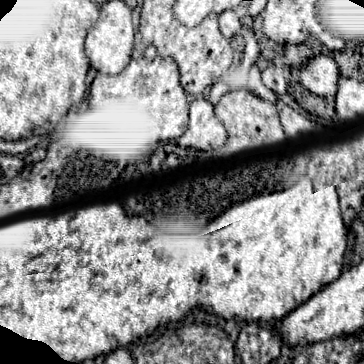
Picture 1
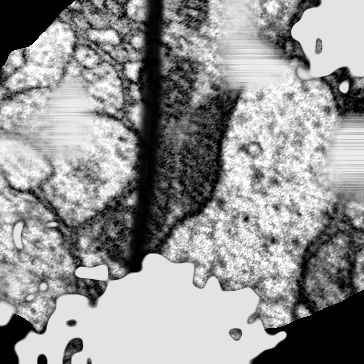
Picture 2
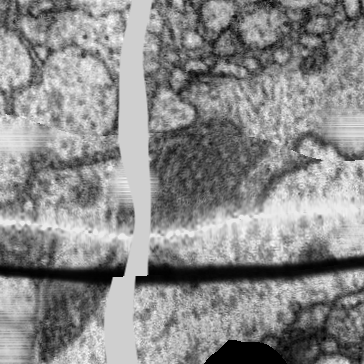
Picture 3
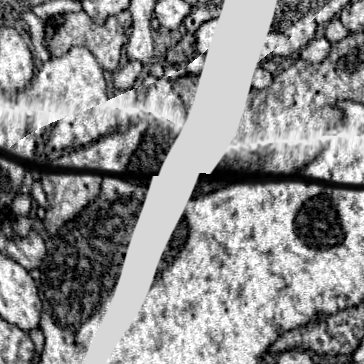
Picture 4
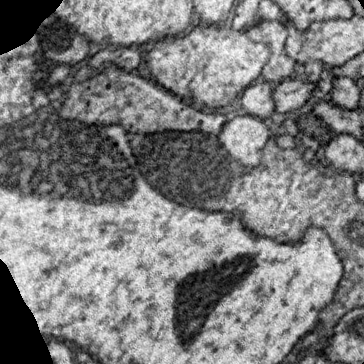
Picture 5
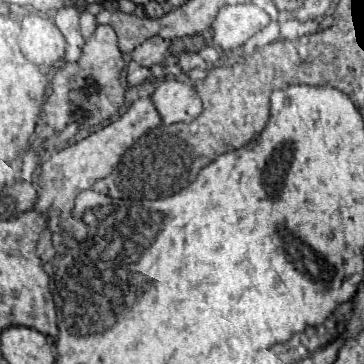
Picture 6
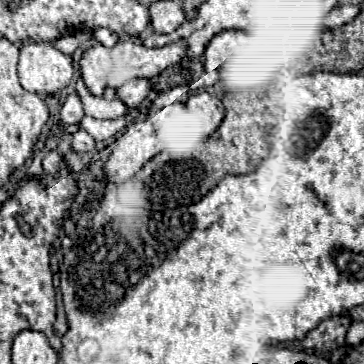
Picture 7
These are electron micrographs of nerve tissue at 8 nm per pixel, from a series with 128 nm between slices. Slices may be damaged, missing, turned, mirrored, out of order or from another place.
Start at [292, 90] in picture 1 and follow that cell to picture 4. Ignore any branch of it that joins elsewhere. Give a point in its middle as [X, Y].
[186, 50]

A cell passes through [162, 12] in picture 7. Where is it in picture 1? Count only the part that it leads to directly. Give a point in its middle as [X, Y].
[322, 75]

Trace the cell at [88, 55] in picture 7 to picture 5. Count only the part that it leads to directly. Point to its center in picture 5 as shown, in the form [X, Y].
[209, 67]

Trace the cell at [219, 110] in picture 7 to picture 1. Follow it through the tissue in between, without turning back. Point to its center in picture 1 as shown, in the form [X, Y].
[203, 131]

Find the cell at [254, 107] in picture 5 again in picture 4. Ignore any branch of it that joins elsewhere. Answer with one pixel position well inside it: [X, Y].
[123, 80]

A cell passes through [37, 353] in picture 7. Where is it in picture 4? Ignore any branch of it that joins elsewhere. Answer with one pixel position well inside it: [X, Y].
[12, 290]

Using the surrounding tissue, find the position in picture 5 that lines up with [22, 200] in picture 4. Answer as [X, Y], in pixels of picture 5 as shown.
[51, 76]

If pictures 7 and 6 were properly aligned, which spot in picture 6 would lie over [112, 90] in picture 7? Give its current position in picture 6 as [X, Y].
[116, 64]

